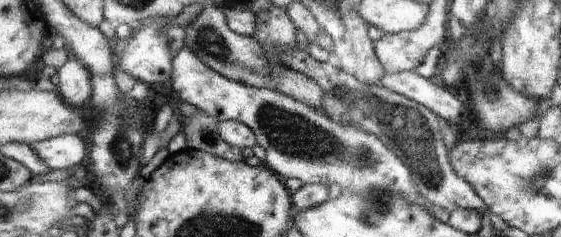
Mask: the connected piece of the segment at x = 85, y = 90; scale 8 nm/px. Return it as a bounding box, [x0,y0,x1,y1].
[58,59,91,107]

